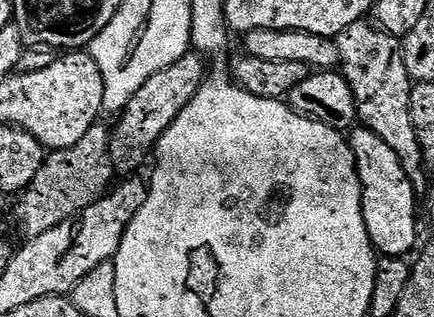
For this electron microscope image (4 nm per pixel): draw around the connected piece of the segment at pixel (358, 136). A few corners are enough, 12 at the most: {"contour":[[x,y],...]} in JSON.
{"contour":[[347,136],[366,233],[381,256],[411,256],[418,196],[381,137]]}

